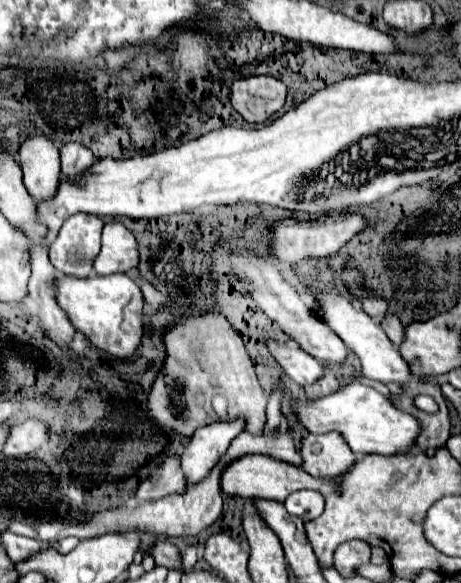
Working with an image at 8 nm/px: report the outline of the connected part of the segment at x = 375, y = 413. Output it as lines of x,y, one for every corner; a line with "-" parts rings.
364,384
340,386
336,392
318,400
296,400
292,404
292,412
310,434
342,434
344,442
354,454
394,456
398,452
408,452
412,450
420,430
420,424
414,416
394,408
380,392

